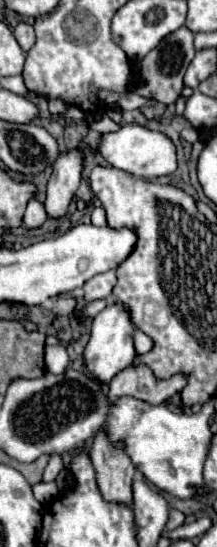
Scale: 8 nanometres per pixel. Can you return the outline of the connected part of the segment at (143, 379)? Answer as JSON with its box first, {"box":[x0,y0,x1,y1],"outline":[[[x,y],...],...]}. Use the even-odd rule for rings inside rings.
{"box":[109,366,185,406],"outline":[[[129,366],[119,372],[109,384],[109,406],[113,406],[123,396],[133,396],[141,402],[159,406],[173,398],[185,386],[185,376],[177,374],[169,380],[153,378],[147,366]]]}

